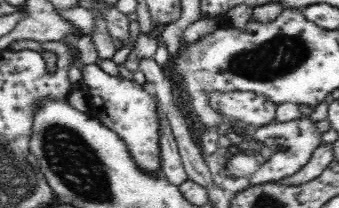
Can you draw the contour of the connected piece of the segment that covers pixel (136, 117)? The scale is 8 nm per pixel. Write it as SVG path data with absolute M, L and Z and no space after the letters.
M78 29L74 31L74 33L65 35L65 38L60 42L64 42L71 52L70 68L78 68L81 72L80 86L85 89L90 99L88 113L101 120L102 124L105 124L124 140L140 168L143 168L146 172L160 175L158 117L156 117L154 97L146 89L142 89L142 85L136 83L136 81L113 77L102 72L100 68L88 67L87 64L84 64L78 55L78 40L82 38L83 34Z

